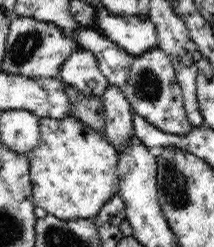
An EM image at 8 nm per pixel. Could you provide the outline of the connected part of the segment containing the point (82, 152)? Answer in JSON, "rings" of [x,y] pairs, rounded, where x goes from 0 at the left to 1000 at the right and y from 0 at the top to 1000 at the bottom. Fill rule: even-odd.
{"rings":[[[196,478],[182,522],[182,587],[117,619],[136,644],[145,785],[173,854],[299,895],[430,887],[556,781],[547,611],[495,567],[486,534],[407,514],[355,478]]]}

